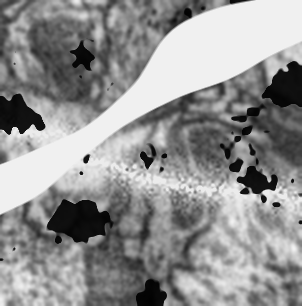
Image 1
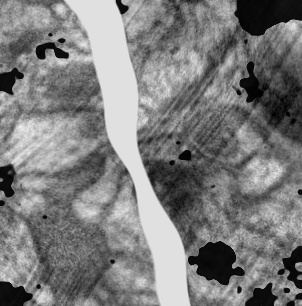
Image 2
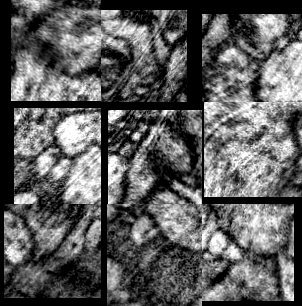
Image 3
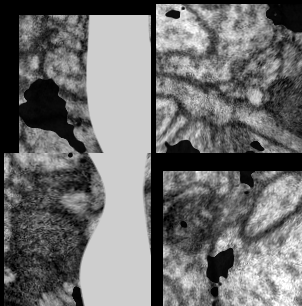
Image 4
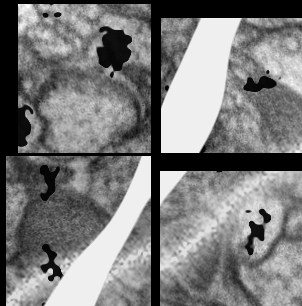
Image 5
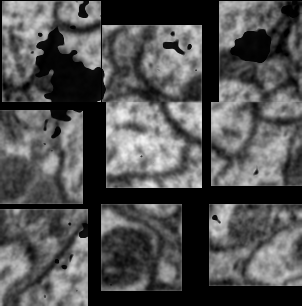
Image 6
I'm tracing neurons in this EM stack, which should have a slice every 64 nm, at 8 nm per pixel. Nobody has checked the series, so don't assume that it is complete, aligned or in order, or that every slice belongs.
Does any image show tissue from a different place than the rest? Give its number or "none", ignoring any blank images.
6

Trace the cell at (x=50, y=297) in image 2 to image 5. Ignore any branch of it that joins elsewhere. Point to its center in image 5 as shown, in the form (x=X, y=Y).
(x=10, y=271)

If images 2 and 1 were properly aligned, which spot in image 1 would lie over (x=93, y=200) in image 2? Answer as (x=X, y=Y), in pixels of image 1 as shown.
(x=131, y=227)

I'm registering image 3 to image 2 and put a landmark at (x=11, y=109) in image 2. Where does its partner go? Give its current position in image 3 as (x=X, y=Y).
(x=133, y=150)

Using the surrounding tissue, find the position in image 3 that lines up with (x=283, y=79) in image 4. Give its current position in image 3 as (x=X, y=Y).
(x=202, y=268)

